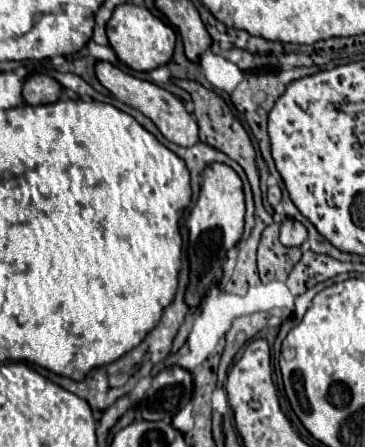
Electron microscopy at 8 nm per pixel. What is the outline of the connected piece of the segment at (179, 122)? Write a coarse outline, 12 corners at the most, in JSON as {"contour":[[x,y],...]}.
{"contour":[[110,62],[96,76],[118,100],[140,110],[162,136],[186,148],[198,124],[176,96],[124,74]]}

